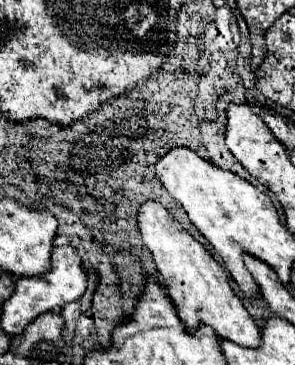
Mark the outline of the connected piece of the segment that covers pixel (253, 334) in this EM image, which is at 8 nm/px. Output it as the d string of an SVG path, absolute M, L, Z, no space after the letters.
M145 202L139 208L139 228L145 232L145 246L151 250L155 266L163 278L167 288L167 296L173 300L181 324L187 334L195 334L199 326L211 326L215 334L223 340L231 340L245 348L261 346L261 332L255 326L253 318L235 296L229 286L227 274L221 264L207 252L203 244L199 244L191 234L183 230L179 222L159 204Z

